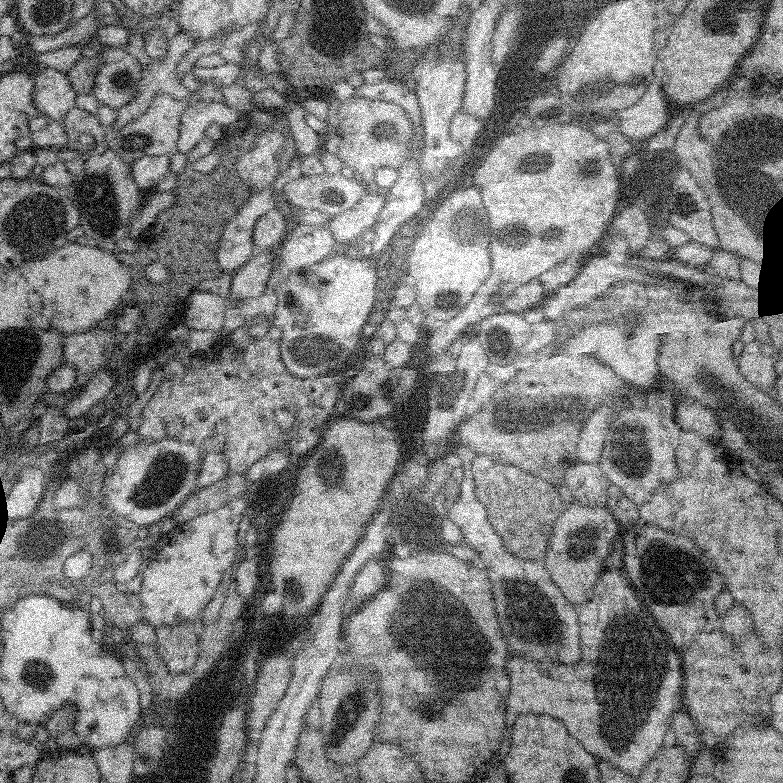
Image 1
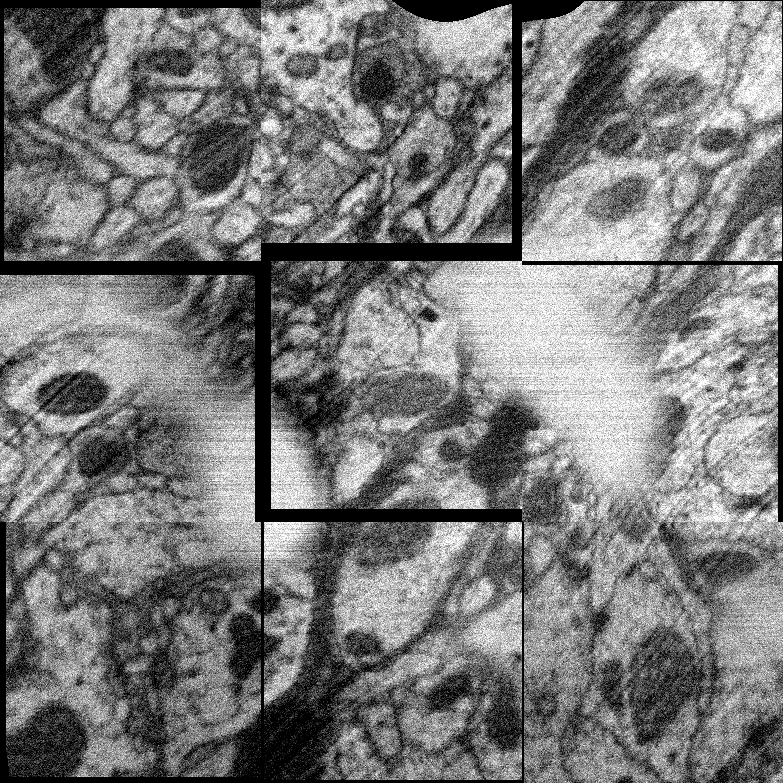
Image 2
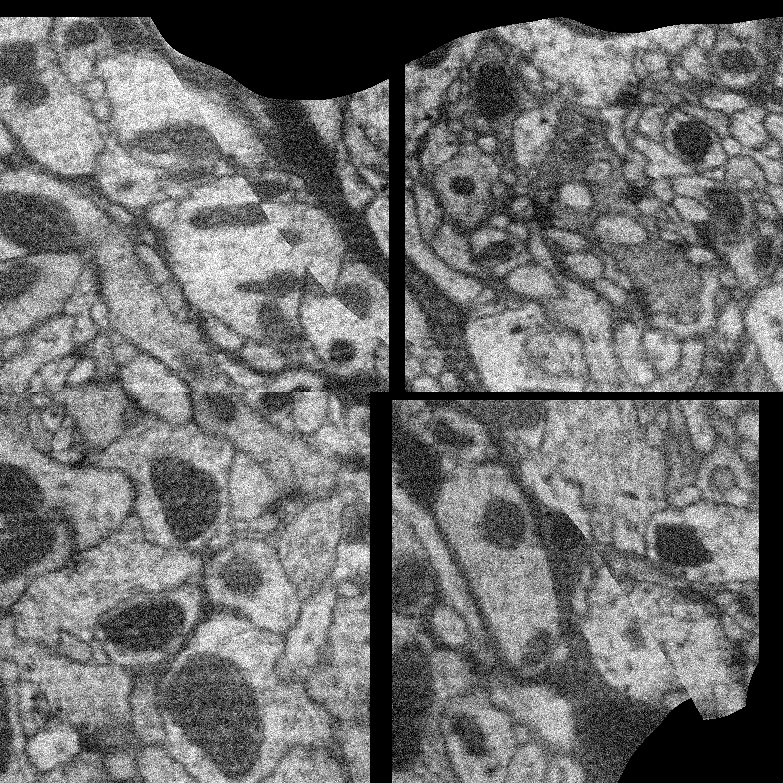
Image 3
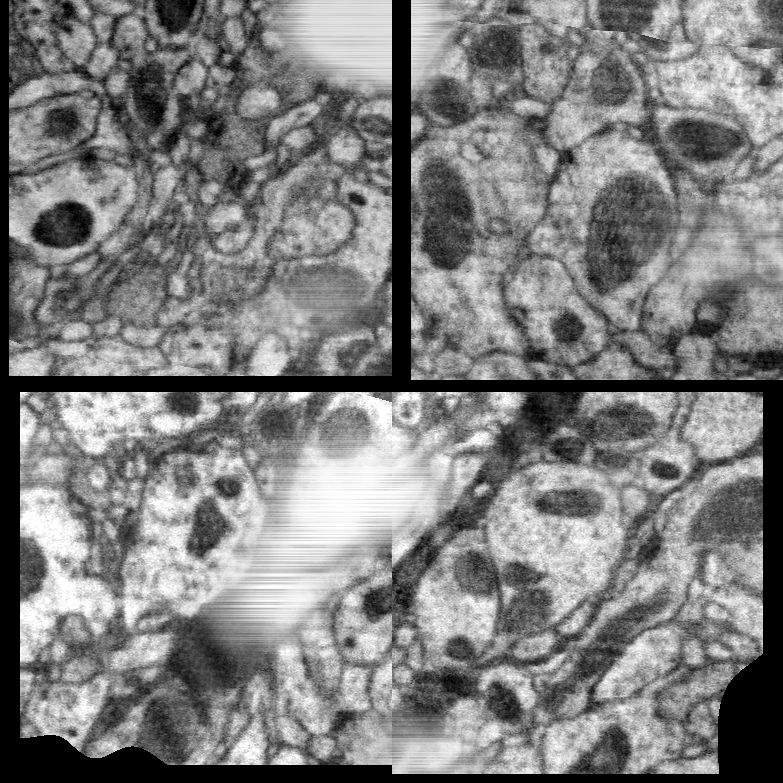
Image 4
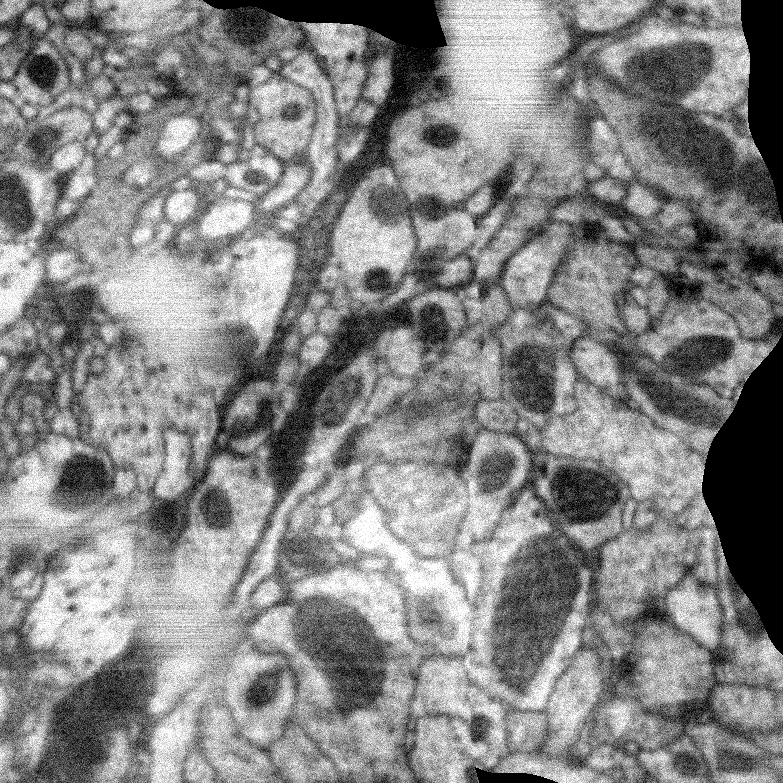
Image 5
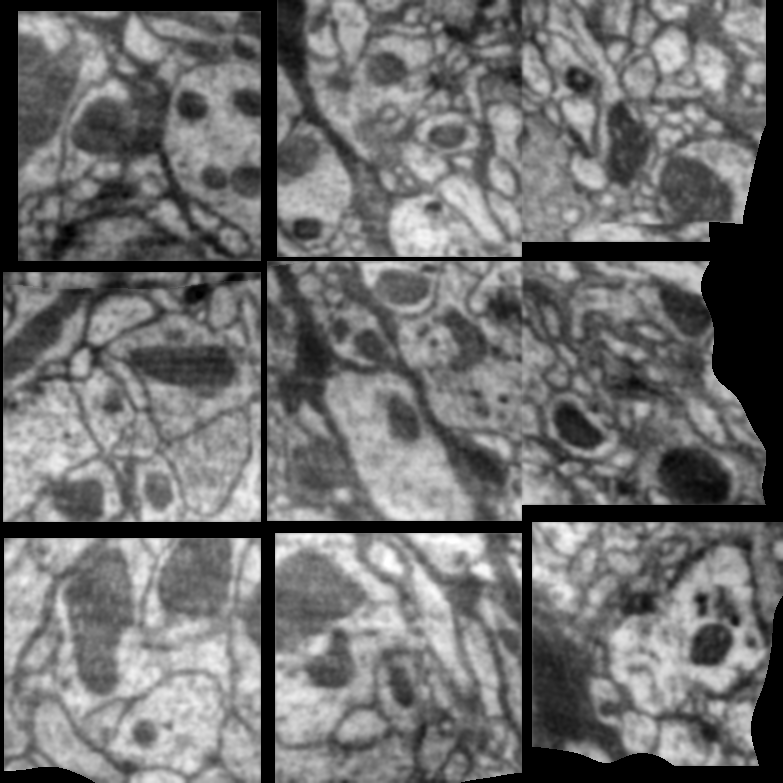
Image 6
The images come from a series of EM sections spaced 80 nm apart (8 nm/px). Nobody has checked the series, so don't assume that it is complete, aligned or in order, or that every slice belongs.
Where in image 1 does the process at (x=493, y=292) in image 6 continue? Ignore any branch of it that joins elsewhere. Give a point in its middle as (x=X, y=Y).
(x=204, y=312)

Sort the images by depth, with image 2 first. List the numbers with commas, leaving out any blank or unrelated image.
2, 4, 3, 5, 1, 6

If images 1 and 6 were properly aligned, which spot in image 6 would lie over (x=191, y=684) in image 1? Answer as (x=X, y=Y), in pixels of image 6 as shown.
(x=559, y=624)

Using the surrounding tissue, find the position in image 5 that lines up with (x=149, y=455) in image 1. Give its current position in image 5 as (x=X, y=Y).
(x=63, y=460)

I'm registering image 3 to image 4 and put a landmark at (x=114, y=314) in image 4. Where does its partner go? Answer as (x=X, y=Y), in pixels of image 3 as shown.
(x=703, y=475)

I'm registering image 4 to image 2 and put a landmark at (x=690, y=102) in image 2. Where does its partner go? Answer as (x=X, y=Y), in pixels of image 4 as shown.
(x=641, y=432)

